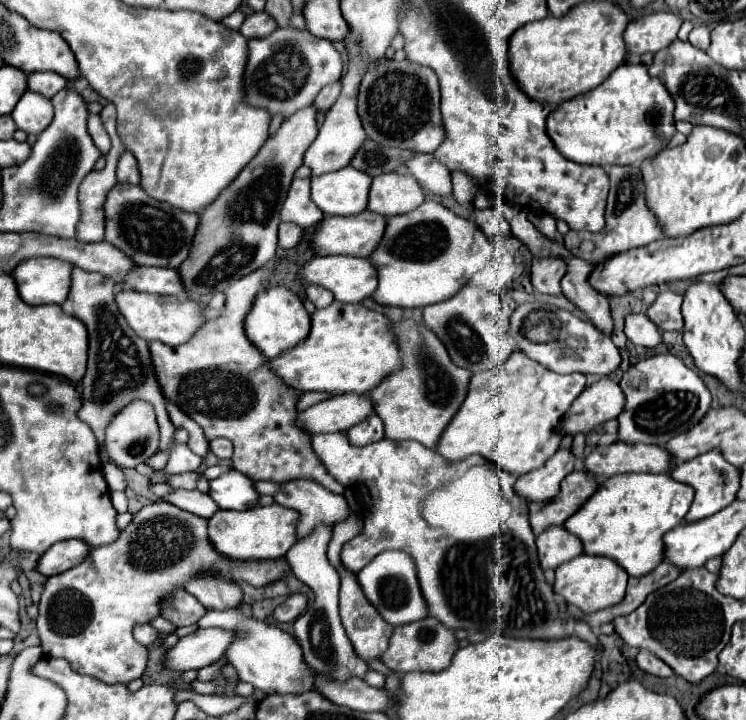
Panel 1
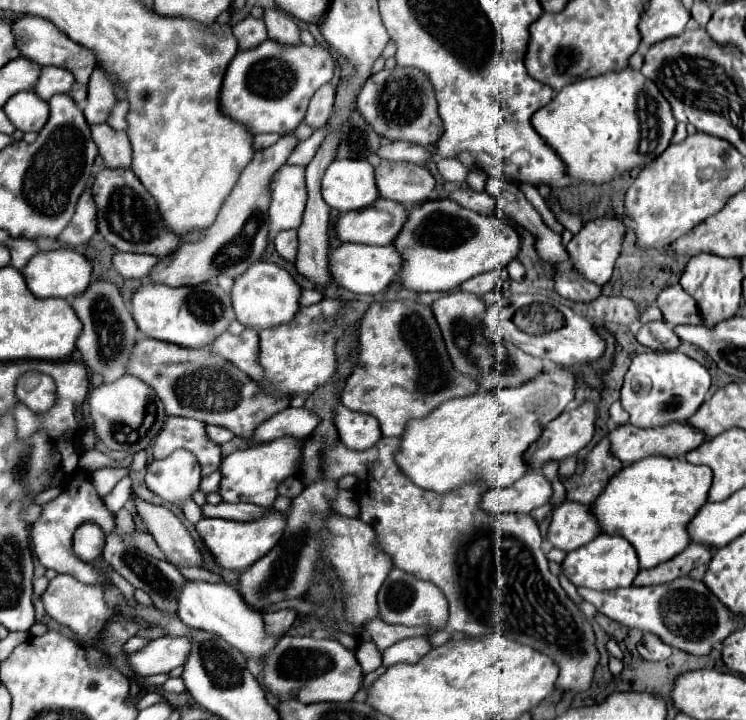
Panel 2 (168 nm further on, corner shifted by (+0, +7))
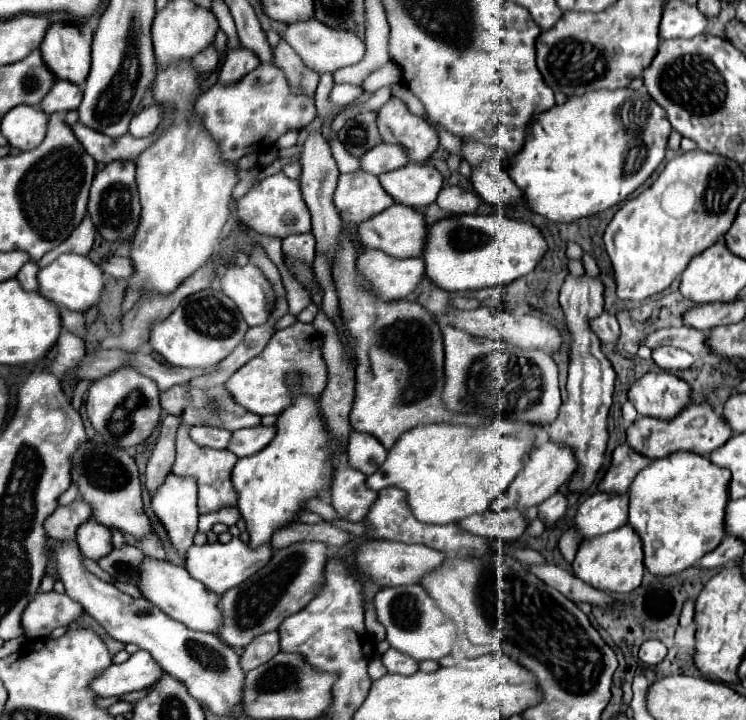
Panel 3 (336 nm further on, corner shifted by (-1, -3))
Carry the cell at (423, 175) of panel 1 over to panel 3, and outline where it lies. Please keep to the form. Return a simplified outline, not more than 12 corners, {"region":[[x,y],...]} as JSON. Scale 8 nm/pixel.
{"region":[[377,144],[361,158],[375,176],[409,164],[401,146]]}

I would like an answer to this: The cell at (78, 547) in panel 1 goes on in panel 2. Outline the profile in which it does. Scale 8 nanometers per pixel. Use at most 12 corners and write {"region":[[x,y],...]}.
{"region":[[94,522],[74,532],[74,552],[84,562],[102,554],[106,534]]}

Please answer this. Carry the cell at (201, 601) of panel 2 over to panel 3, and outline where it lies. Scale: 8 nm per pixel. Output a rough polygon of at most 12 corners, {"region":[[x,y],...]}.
{"region":[[145,558],[139,590],[191,630],[221,630],[221,596]]}

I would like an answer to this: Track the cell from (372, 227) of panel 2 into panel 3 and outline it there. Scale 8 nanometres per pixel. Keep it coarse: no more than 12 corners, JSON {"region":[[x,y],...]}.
{"region":[[413,208],[389,210],[357,224],[363,248],[421,256],[425,220]]}

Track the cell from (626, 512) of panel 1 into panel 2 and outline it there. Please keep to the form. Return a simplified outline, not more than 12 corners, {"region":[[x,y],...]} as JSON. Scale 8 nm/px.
{"region":[[648,456],[624,466],[594,502],[606,534],[640,568],[692,540],[712,470]]}

